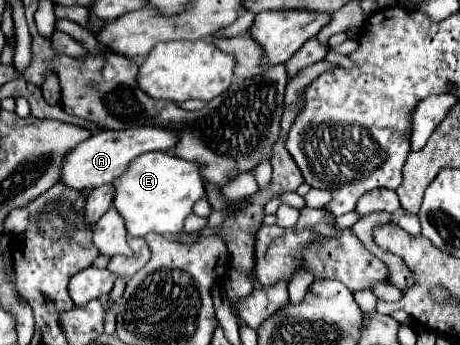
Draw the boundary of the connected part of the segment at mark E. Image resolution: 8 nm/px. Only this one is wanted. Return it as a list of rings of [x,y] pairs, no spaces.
[[[146,152],[114,182],[114,208],[124,218],[128,236],[146,236],[148,232],[174,236],[184,230],[184,220],[196,200],[206,192],[206,180],[198,164],[176,158],[170,152]]]

